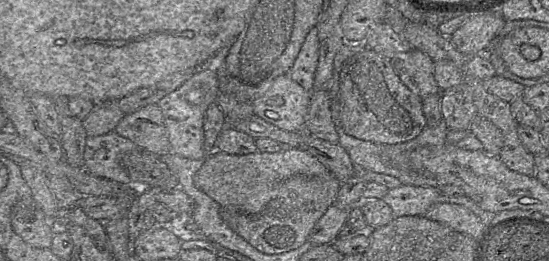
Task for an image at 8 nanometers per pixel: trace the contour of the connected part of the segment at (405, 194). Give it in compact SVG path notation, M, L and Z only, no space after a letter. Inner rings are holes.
M401 184L397 188L389 189L382 199L391 207L393 219L404 215L424 216L428 209L436 203L462 205L480 217L485 224L493 221L496 214L483 210L466 195L447 196L436 186Z

